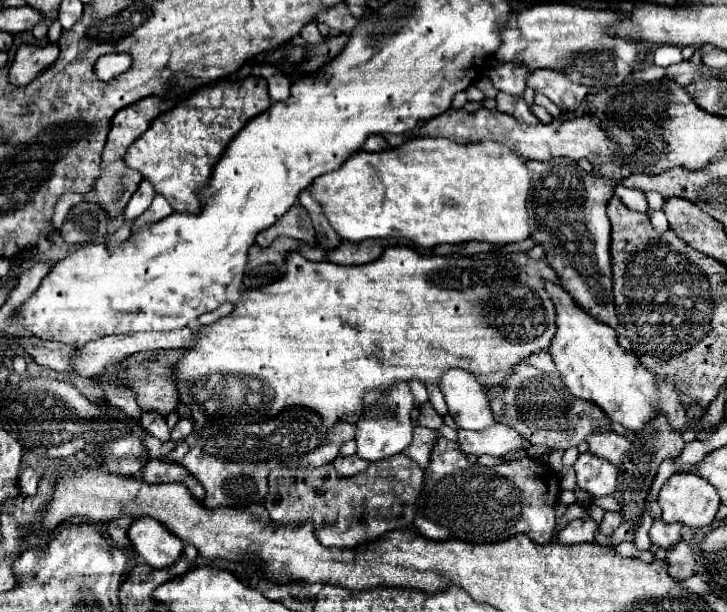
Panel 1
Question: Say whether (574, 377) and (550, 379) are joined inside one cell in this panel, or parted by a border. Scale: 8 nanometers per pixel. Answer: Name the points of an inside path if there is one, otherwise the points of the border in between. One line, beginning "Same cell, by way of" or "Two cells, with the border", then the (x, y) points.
Two cells, with the border (547, 349), (552, 355), (552, 360), (558, 372), (562, 375), (567, 389), (576, 398), (589, 400), (597, 404), (613, 421)

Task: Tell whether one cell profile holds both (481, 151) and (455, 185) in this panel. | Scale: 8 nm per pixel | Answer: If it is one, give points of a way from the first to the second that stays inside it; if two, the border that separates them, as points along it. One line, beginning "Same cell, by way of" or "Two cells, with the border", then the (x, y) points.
Same cell, by way of (458, 184)

